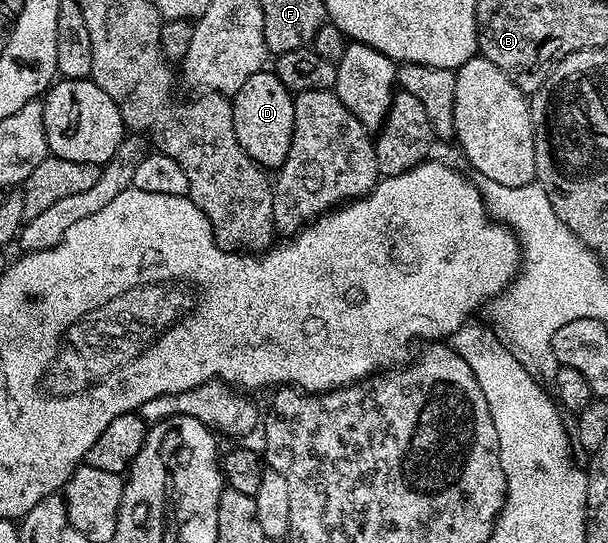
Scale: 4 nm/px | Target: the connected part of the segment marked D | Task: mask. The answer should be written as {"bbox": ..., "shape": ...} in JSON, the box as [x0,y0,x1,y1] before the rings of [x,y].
{"bbox":[232,71,295,171],"shape":[[[262,71],[251,75],[237,93],[232,94],[233,122],[239,147],[256,165],[266,171],[277,171],[287,159],[287,151],[293,138],[295,111],[293,110],[294,94],[278,79],[276,72]]]}

